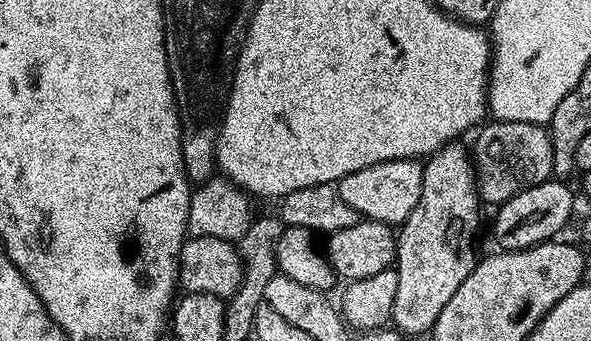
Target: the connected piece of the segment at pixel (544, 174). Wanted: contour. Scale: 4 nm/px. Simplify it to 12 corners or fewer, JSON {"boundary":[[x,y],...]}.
{"boundary":[[490,120],[472,145],[483,203],[551,181],[545,125]]}

